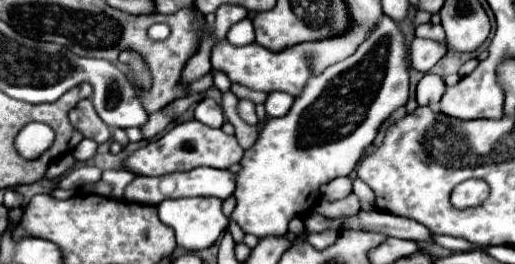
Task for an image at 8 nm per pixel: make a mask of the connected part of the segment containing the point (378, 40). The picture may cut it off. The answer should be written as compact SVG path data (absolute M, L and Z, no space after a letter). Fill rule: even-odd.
M382 17L370 37L366 37L366 41L350 57L308 79L308 85L304 85L300 97L294 99L290 113L278 119L266 119L256 143L246 149L244 157L240 159L234 191L236 207L232 211L232 219L242 227L244 233L252 233L260 239L284 235L290 219L310 213L320 203L322 185L354 171L366 147L378 135L382 123L408 101L408 85L408 49L404 35L390 17Z

